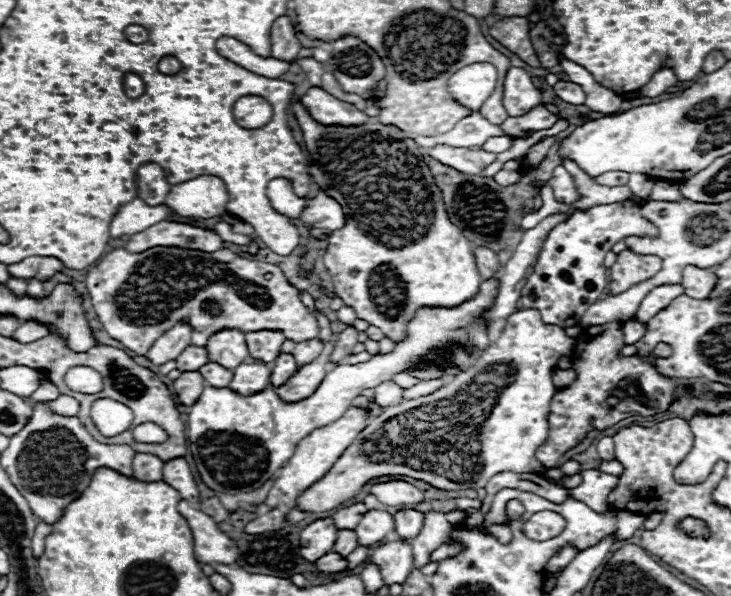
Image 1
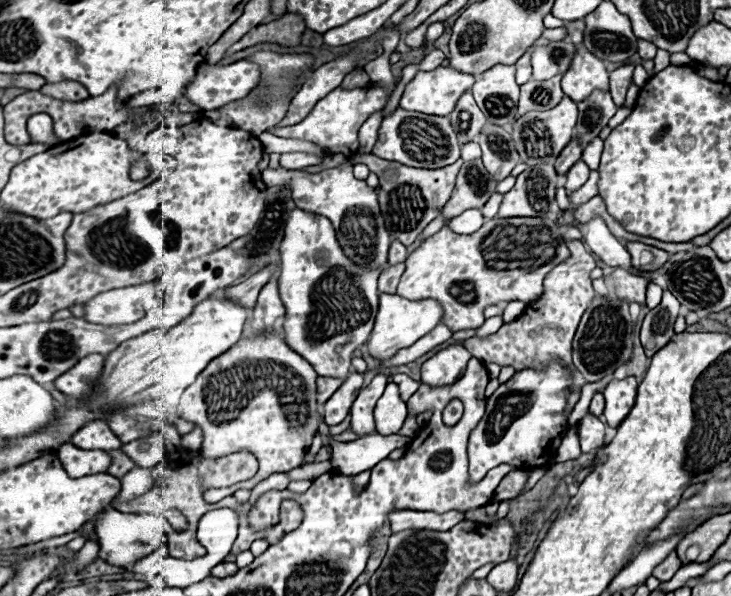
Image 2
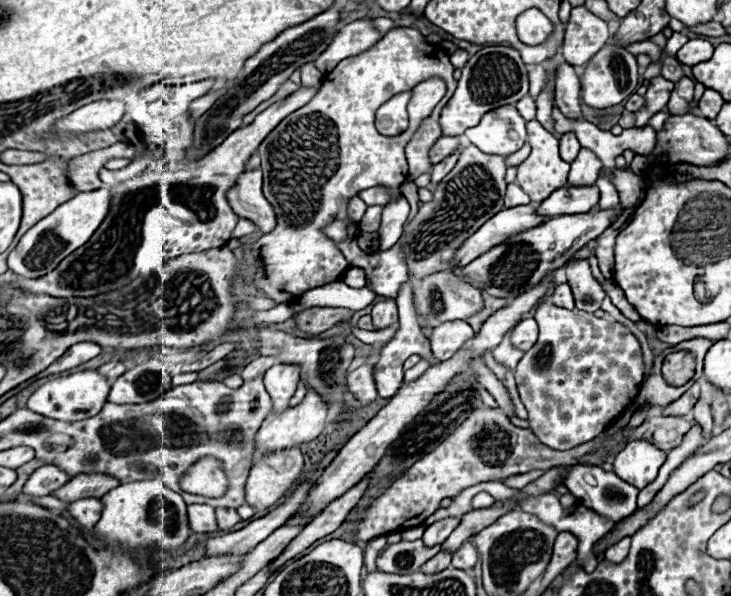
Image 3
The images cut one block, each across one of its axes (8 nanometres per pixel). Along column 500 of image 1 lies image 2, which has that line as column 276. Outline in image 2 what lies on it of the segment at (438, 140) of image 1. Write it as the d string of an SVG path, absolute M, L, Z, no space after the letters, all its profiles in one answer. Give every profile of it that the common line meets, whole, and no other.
M370 82L368 86L352 88L352 90L346 90L346 88L340 86L340 88L332 90L326 98L322 98L302 122L298 122L294 126L276 128L272 134L278 134L280 138L308 140L308 142L314 142L314 144L330 150L332 154L352 156L358 150L358 130L360 130L360 126L374 112L380 112L386 106L386 100L388 100L388 92L378 82Z

